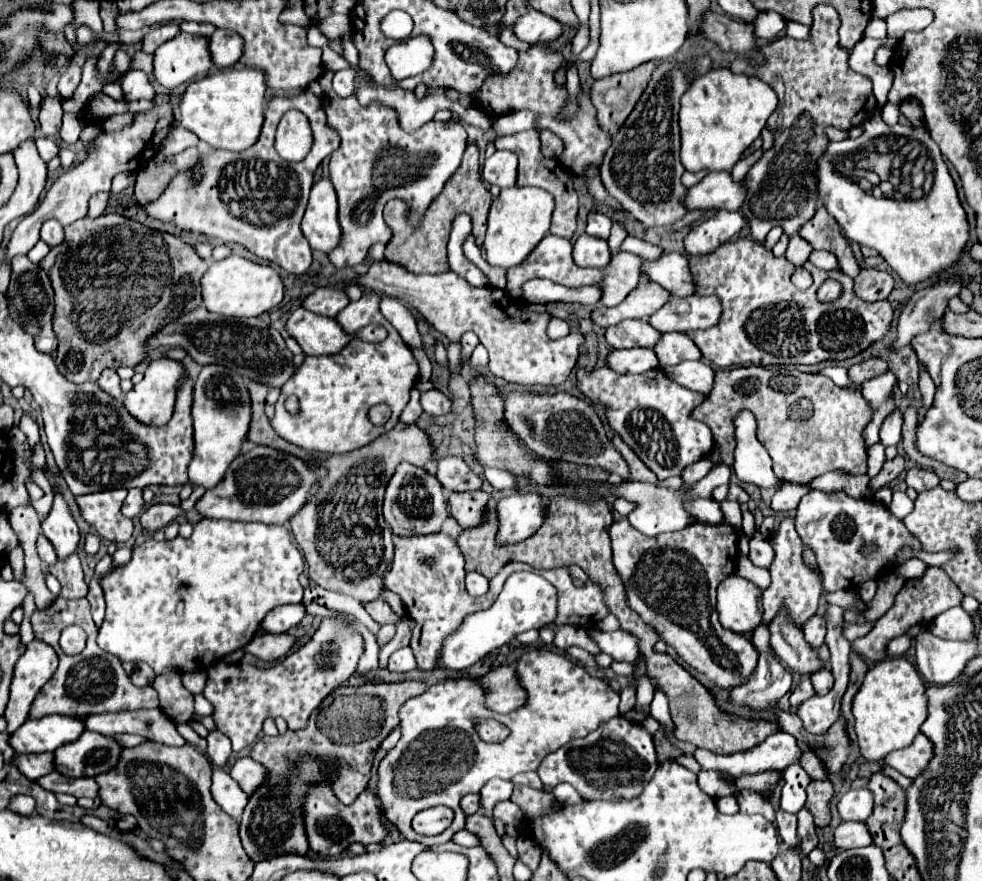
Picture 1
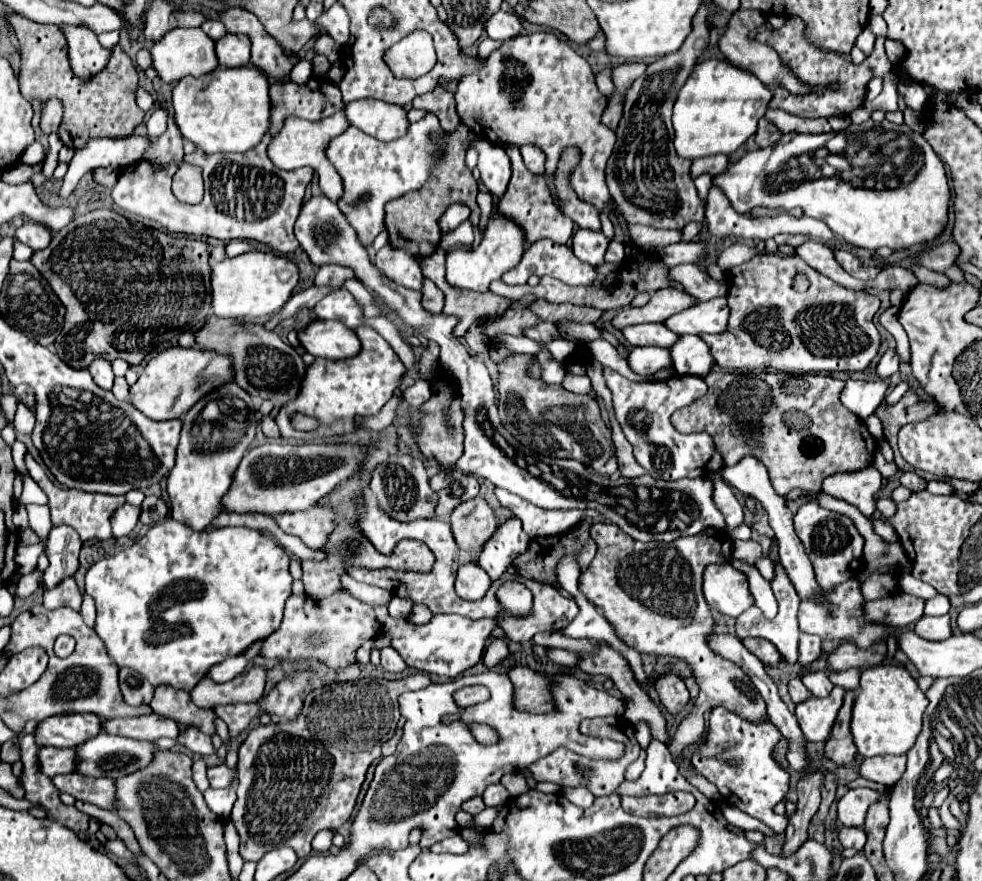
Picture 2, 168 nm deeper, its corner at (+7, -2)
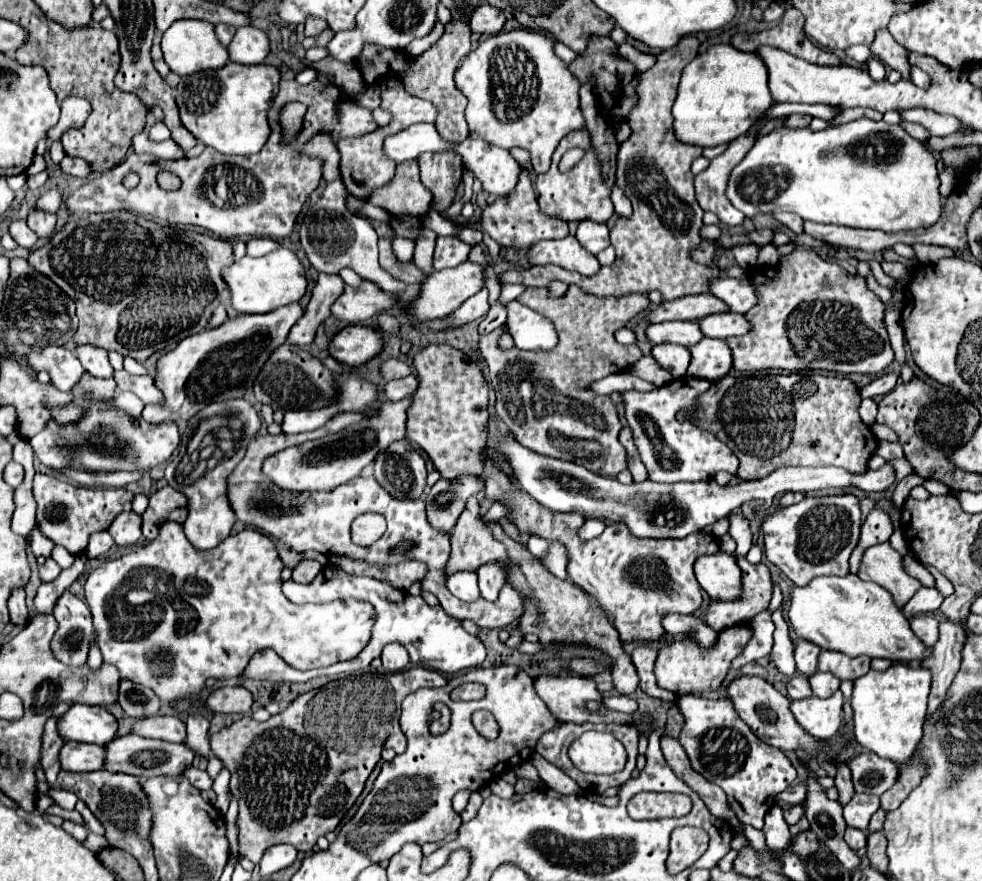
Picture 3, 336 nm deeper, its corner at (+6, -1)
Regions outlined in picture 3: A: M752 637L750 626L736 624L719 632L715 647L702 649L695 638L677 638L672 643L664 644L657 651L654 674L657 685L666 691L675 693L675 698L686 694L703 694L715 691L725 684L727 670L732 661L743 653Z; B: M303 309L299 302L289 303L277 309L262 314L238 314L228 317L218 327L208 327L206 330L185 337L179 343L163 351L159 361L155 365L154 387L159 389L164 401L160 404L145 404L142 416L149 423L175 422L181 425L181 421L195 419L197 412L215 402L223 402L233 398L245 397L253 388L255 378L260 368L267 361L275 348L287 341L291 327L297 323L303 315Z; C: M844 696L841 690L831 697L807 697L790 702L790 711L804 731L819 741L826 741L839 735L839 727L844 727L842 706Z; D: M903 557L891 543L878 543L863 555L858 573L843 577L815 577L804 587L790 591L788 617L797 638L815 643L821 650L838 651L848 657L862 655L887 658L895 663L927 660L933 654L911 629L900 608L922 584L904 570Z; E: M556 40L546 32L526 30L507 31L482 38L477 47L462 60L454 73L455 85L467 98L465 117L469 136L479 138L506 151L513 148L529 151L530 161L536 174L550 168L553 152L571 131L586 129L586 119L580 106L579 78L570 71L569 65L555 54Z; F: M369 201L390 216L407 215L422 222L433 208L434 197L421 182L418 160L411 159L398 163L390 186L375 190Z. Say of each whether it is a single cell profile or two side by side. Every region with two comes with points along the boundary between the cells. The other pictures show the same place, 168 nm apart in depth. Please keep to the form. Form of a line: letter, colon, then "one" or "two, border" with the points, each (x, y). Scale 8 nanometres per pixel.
A: one
B: one
C: one
D: two, border (855, 574), (882, 586), (892, 600), (900, 607)
E: one
F: one

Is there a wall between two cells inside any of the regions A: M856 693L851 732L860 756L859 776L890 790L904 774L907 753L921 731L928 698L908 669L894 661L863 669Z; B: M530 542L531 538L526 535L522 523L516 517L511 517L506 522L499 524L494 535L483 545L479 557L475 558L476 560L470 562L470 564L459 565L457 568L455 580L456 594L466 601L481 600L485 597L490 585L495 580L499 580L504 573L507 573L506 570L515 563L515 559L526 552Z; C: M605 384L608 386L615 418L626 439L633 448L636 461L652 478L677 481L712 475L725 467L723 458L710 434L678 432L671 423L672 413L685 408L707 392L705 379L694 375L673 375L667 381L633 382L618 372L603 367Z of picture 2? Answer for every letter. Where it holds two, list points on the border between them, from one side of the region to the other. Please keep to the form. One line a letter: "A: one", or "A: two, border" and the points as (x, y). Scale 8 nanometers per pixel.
A: two, border (906, 755), (885, 754), (860, 758)
B: two, border (476, 560), (489, 577), (491, 583)
C: one

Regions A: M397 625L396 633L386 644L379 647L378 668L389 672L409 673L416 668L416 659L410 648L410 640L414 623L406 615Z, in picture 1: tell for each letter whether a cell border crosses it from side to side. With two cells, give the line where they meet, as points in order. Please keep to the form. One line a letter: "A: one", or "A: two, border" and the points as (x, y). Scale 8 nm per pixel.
A: two, border (409, 647), (404, 646), (397, 649), (388, 658), (387, 669)

